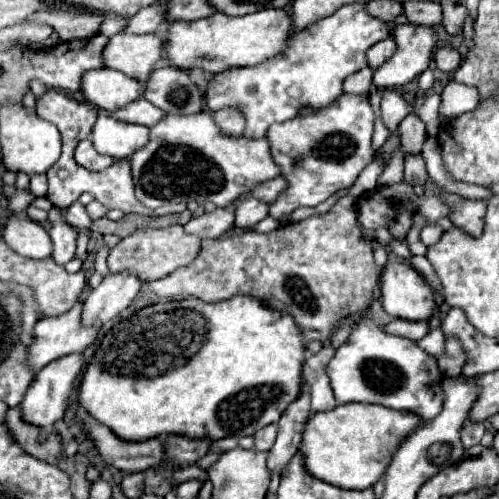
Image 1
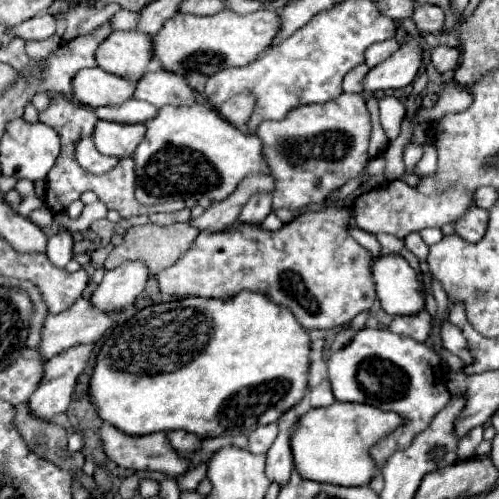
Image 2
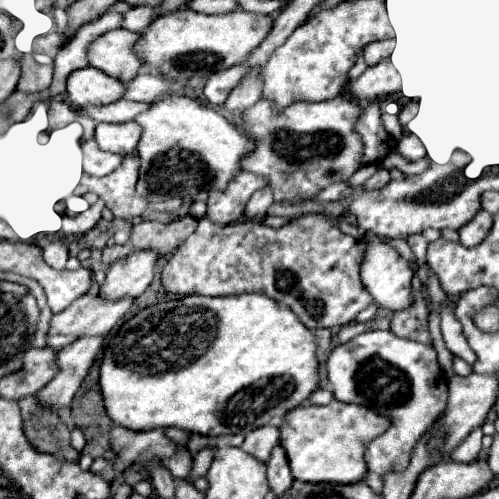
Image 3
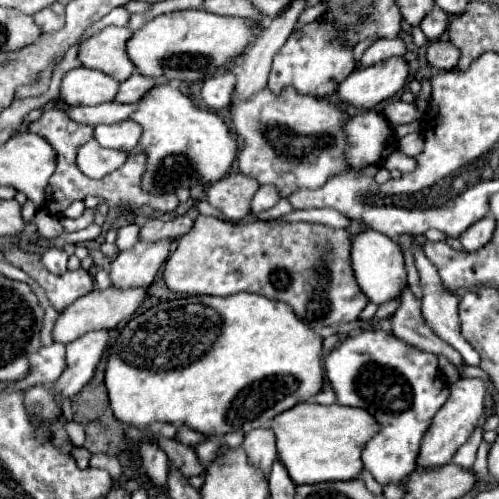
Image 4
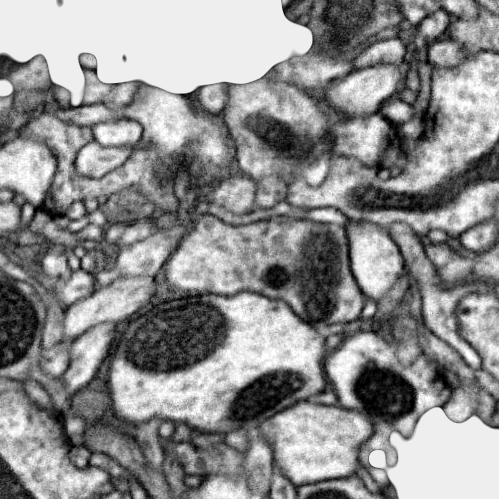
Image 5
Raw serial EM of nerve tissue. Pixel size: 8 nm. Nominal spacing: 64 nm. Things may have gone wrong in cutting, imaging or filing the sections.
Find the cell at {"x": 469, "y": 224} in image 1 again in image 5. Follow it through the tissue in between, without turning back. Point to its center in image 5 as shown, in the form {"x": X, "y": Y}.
{"x": 482, "y": 239}

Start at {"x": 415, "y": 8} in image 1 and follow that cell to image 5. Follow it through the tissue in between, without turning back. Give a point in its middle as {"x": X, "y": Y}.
{"x": 435, "y": 27}

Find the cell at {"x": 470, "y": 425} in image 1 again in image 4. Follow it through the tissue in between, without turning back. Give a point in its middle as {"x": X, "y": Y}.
{"x": 465, "y": 458}

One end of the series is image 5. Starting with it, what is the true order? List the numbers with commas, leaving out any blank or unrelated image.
5, 4, 3, 2, 1

